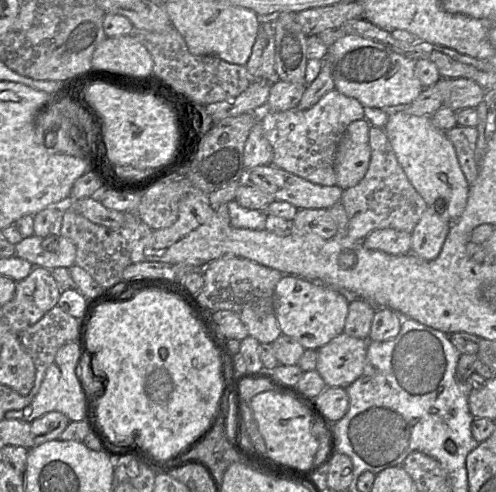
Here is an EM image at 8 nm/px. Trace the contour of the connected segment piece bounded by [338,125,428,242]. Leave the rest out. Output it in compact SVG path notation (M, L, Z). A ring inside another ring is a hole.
M371 125L369 143L371 158L364 178L354 187L344 190L340 199L348 216L348 225L338 237L356 242L363 242L372 231L385 228L412 233L428 207L408 181L384 129Z

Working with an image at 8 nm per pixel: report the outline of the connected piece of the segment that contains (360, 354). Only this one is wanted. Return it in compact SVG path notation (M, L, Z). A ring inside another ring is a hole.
M343 332L317 350L316 371L327 387L346 388L362 375L368 343Z

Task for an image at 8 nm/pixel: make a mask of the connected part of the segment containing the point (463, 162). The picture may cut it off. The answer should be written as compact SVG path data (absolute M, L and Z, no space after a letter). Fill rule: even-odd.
M459 126L445 131L446 136L454 145L461 170L469 183L473 184L478 176L478 163L475 149L478 139L476 126Z

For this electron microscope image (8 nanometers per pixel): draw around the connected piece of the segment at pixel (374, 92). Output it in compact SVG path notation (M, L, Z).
M349 34L328 47L325 60L330 61L335 89L340 93L356 98L363 106L395 110L409 105L424 87L415 75L415 60L396 53L381 42L359 35Z

